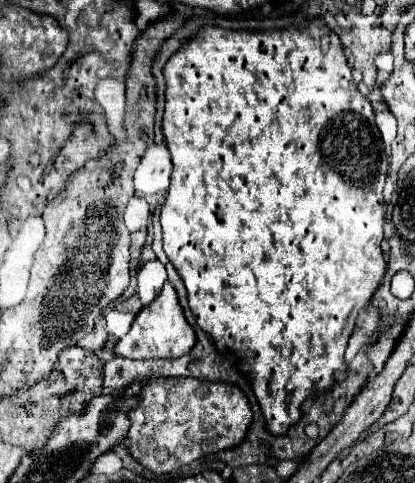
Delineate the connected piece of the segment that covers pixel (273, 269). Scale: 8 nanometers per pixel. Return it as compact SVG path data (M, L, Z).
M321 18L303 26L261 32L203 26L193 38L183 42L177 52L173 52L163 68L163 76L167 82L163 134L173 160L171 186L161 208L163 250L185 282L189 308L199 328L207 332L221 350L231 348L235 352L239 370L251 378L255 396L267 420L267 430L273 434L285 434L287 428L299 420L303 400L313 394L315 388L329 390L333 386L333 374L345 370L343 354L355 328L355 320L383 282L387 266L381 254L387 160L383 156L383 140L375 124L373 108L353 82L341 40L325 26L325 22L321 22Z

